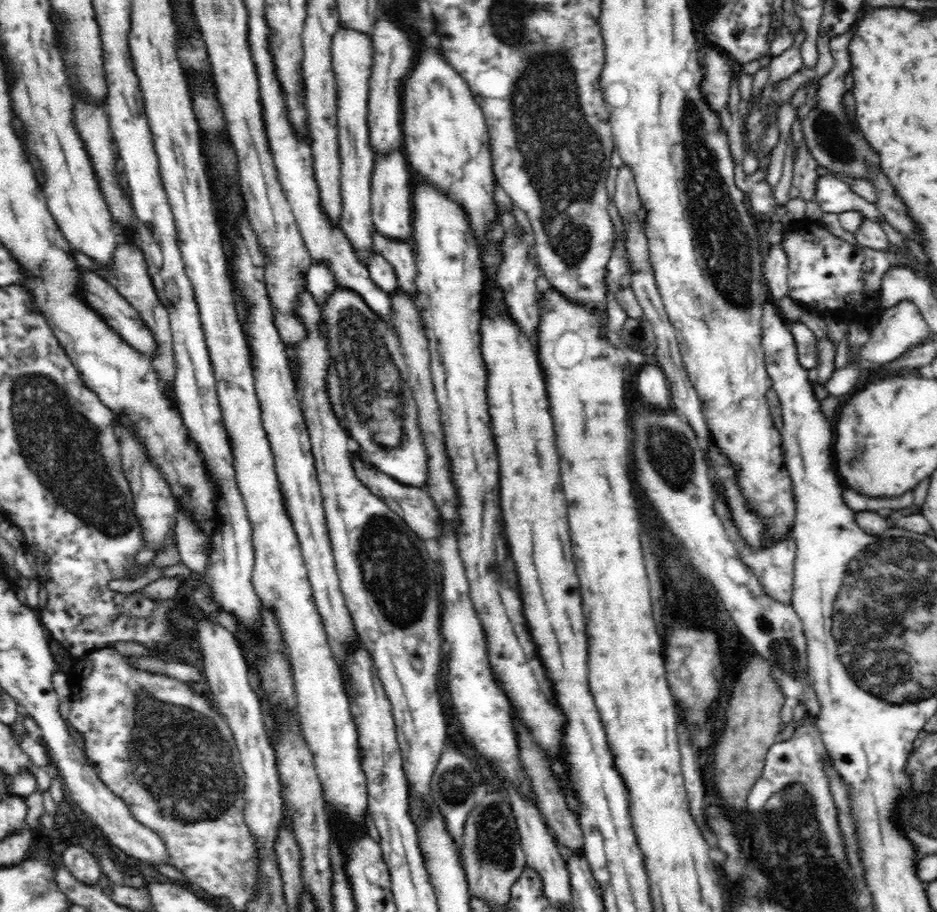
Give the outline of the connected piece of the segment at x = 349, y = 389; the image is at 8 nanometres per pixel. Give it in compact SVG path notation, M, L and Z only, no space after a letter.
M337 286L320 310L321 321L327 327L329 357L334 361L343 391L341 398L344 420L352 446L378 471L391 476L398 483L423 488L429 475L427 449L419 425L418 408L408 384L408 367L404 362L397 333L364 303L364 299L345 287Z

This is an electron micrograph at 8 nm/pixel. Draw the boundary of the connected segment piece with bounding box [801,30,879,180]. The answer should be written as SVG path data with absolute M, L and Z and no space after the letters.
M848 30L844 34L838 34L829 41L830 54L833 57L833 67L817 86L818 107L812 109L805 120L801 122L805 143L808 145L812 156L818 161L819 166L828 168L830 174L835 174L844 179L870 178L870 166L879 164L879 153L875 151L864 139L856 120L850 120L846 106L843 104L843 96L847 94L844 78L852 70L852 57L849 51L854 32Z

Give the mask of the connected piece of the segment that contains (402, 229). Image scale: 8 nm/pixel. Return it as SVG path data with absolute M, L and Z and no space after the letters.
M403 151L379 155L371 176L371 217L375 230L395 242L412 242L412 169Z

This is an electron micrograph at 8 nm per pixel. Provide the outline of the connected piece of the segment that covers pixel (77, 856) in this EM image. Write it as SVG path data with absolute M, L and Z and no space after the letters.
M70 845L61 852L63 866L81 883L98 887L98 882L104 878L95 855L81 845Z

